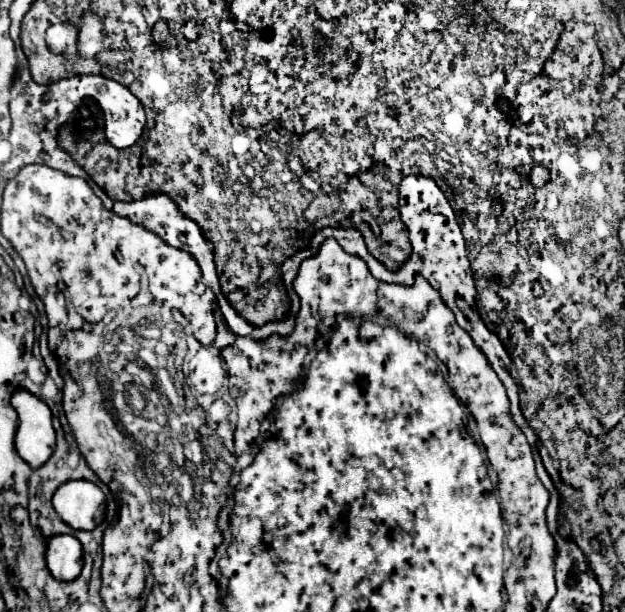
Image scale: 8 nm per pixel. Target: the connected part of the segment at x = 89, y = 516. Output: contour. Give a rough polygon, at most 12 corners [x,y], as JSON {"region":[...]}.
{"region":[[67,481],[53,495],[73,529],[101,523],[105,493],[91,481]]}

